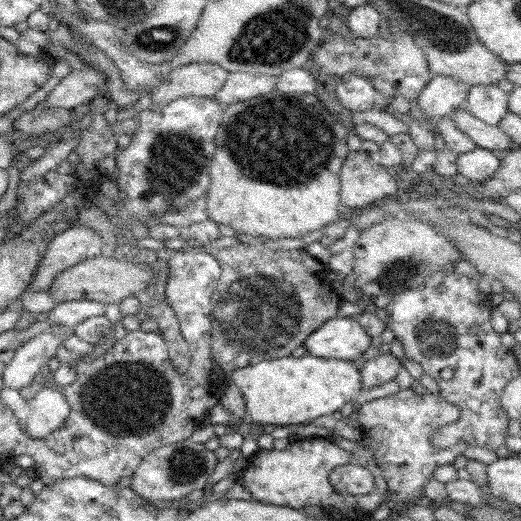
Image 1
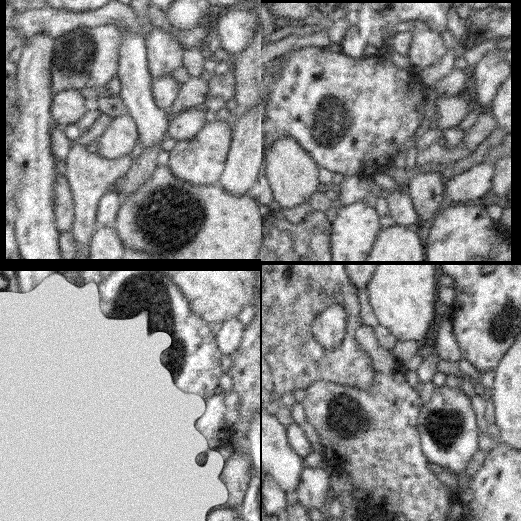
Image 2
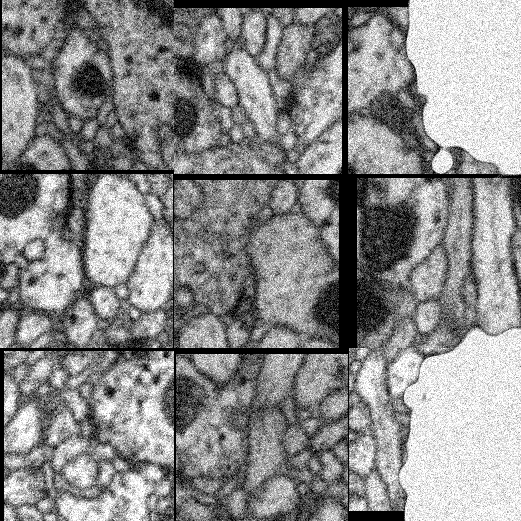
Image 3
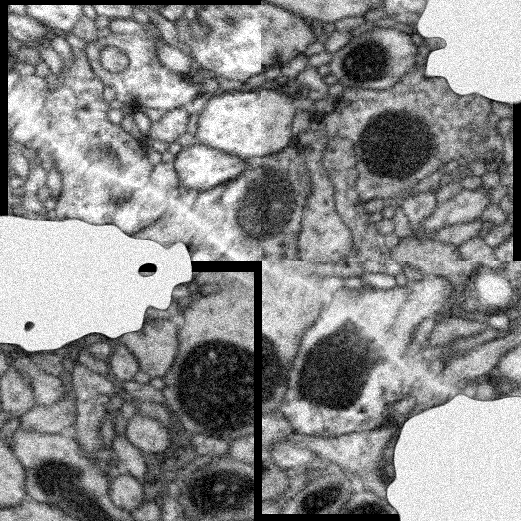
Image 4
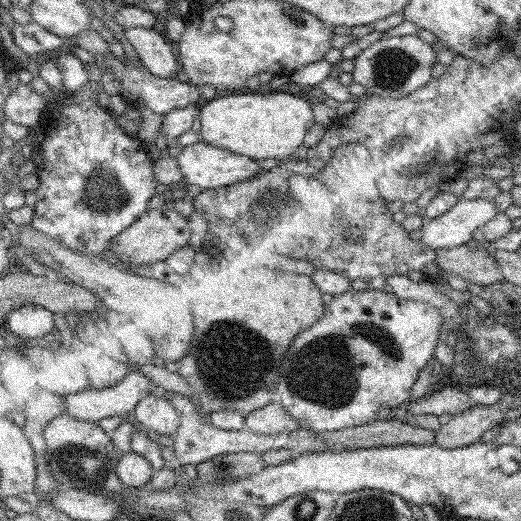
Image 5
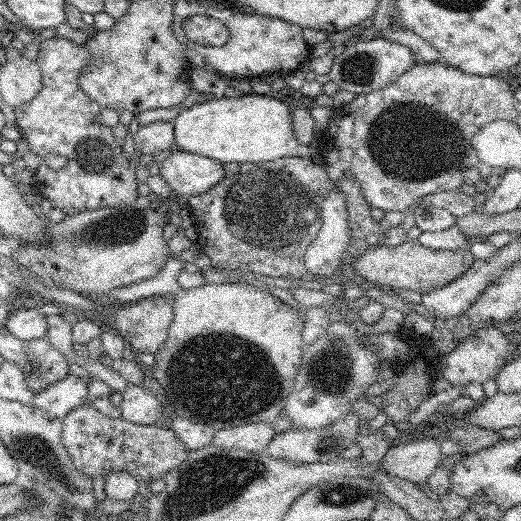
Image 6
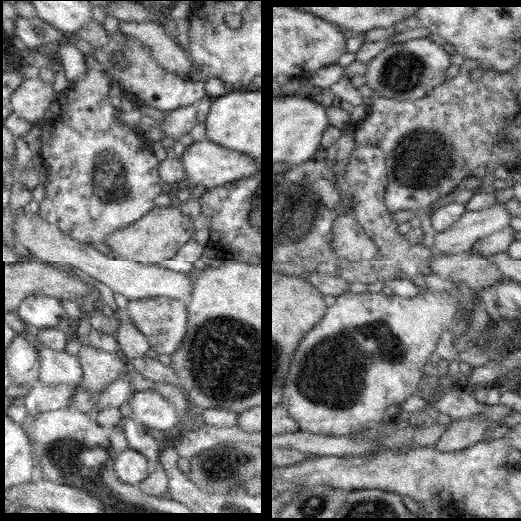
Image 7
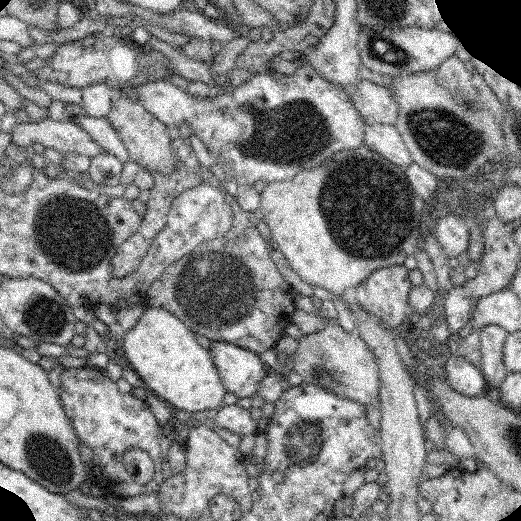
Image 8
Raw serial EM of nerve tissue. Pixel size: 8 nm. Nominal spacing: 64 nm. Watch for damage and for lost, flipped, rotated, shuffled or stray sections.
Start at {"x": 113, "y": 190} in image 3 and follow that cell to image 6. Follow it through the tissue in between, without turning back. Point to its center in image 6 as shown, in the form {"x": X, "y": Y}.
{"x": 253, "y": 129}

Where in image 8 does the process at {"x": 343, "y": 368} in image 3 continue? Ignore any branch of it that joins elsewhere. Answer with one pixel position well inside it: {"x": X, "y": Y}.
{"x": 383, "y": 291}

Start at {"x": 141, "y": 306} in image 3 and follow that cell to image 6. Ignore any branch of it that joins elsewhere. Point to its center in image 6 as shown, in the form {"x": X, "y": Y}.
{"x": 191, "y": 175}

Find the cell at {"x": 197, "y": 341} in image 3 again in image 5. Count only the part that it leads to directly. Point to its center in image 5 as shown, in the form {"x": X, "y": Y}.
{"x": 162, "y": 232}

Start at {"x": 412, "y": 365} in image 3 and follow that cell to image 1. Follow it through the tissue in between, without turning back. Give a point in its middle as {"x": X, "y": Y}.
{"x": 354, "y": 94}

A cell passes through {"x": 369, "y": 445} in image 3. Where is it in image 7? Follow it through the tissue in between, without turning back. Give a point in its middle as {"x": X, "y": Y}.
{"x": 57, "y": 367}

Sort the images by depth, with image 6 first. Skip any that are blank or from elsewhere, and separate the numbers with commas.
6, 1, 8, 4, 7, 5, 2, 3

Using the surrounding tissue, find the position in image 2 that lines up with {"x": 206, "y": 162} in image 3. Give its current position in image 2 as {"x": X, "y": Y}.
{"x": 315, "y": 368}

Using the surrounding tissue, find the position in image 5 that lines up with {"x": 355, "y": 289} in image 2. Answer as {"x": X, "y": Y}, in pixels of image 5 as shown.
{"x": 271, "y": 169}

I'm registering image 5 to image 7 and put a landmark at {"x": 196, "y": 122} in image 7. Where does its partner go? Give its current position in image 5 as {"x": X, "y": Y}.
{"x": 188, "y": 126}

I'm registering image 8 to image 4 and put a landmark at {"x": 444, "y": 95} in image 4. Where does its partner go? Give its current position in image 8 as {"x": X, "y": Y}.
{"x": 7, "y": 233}

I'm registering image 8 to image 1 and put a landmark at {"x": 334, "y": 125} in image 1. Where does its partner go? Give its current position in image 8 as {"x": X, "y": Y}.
{"x": 413, "y": 239}

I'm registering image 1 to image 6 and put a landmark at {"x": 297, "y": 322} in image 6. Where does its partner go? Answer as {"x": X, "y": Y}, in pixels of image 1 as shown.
{"x": 215, "y": 205}

